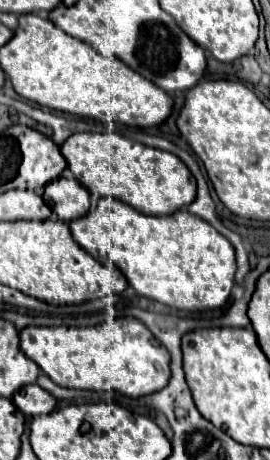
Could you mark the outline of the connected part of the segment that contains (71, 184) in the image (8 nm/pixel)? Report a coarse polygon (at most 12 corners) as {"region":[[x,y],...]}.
{"region":[[53,179],[43,199],[65,221],[83,217],[89,191],[75,179]]}

